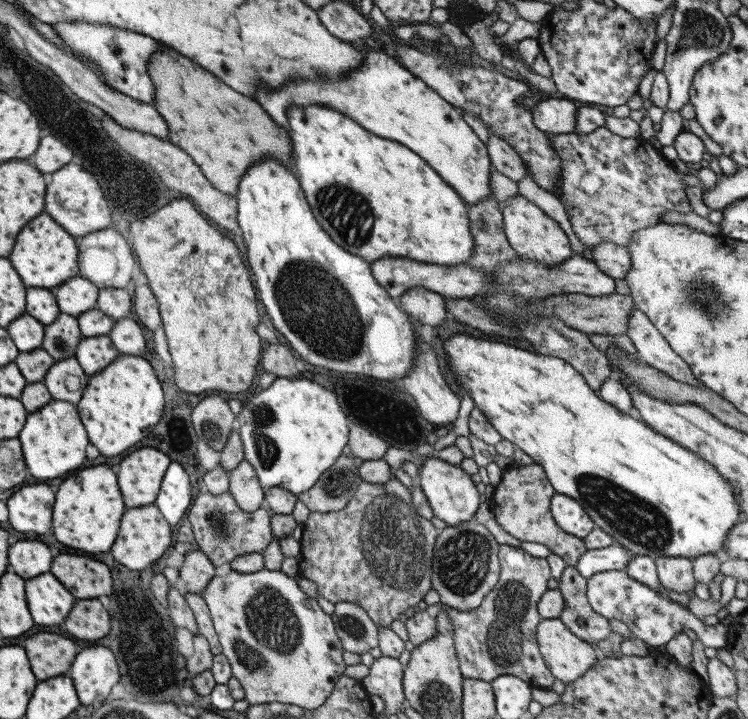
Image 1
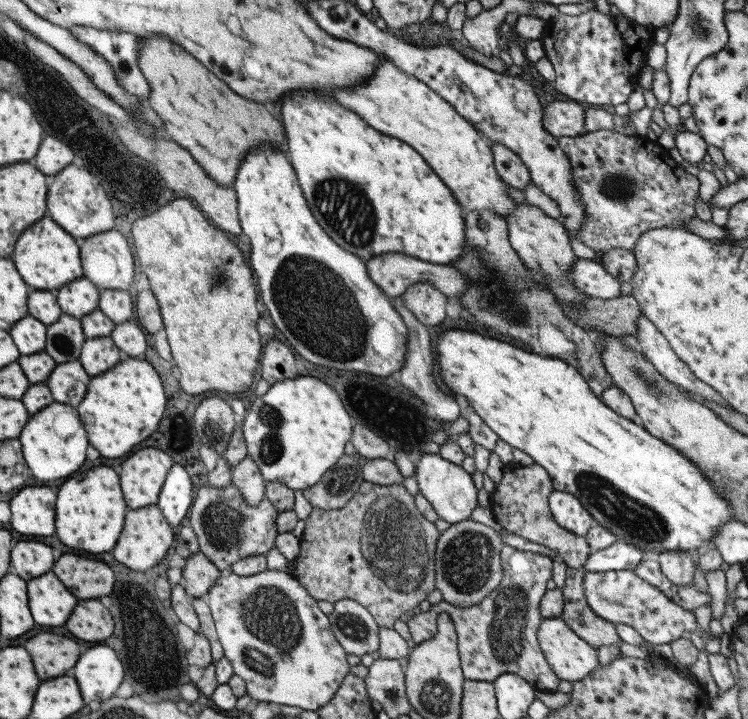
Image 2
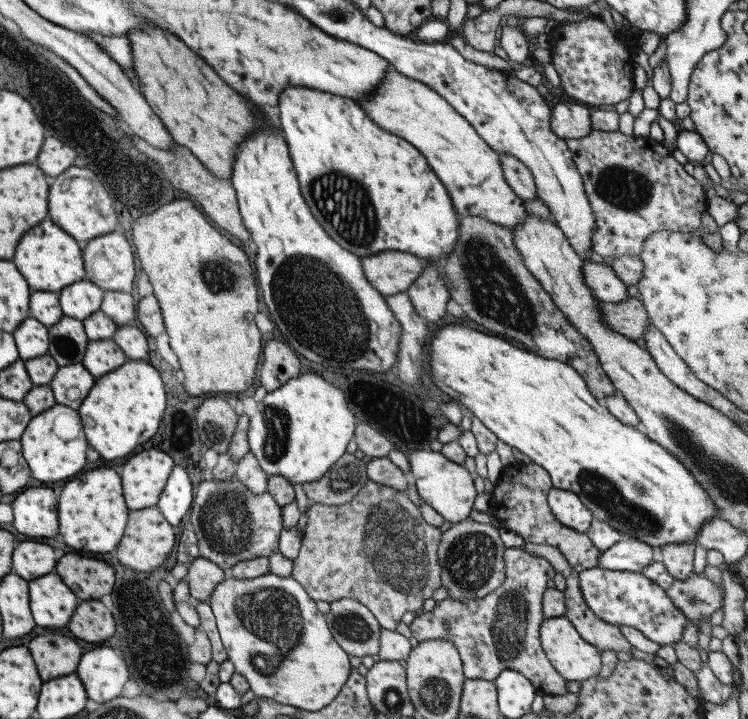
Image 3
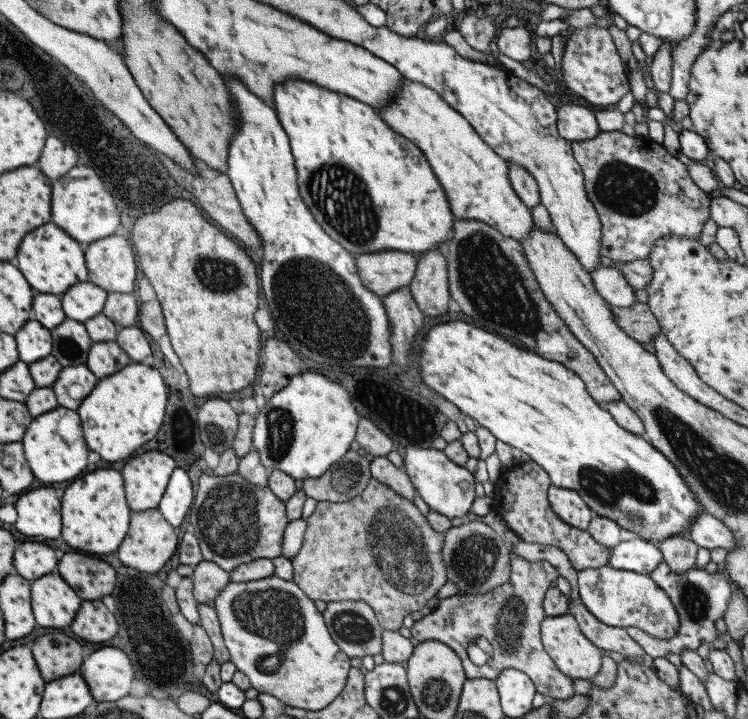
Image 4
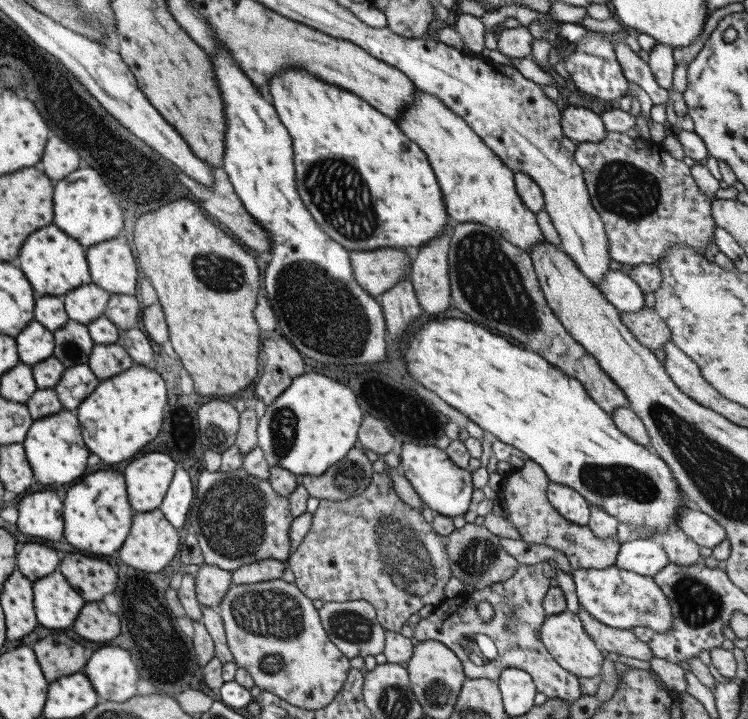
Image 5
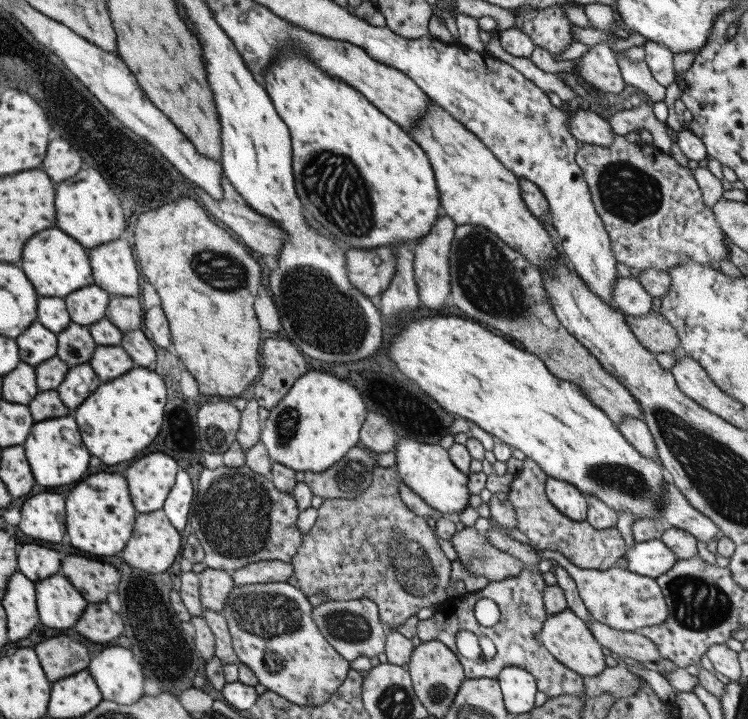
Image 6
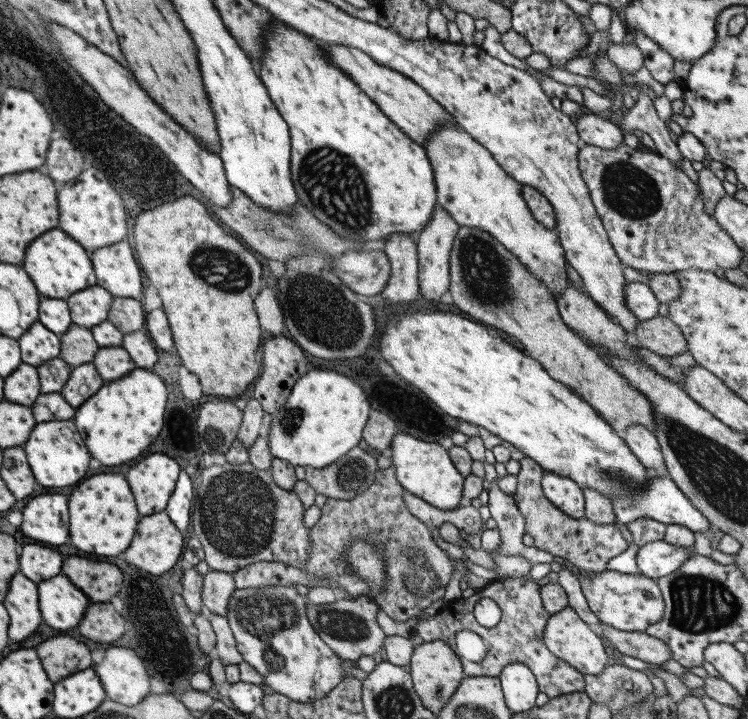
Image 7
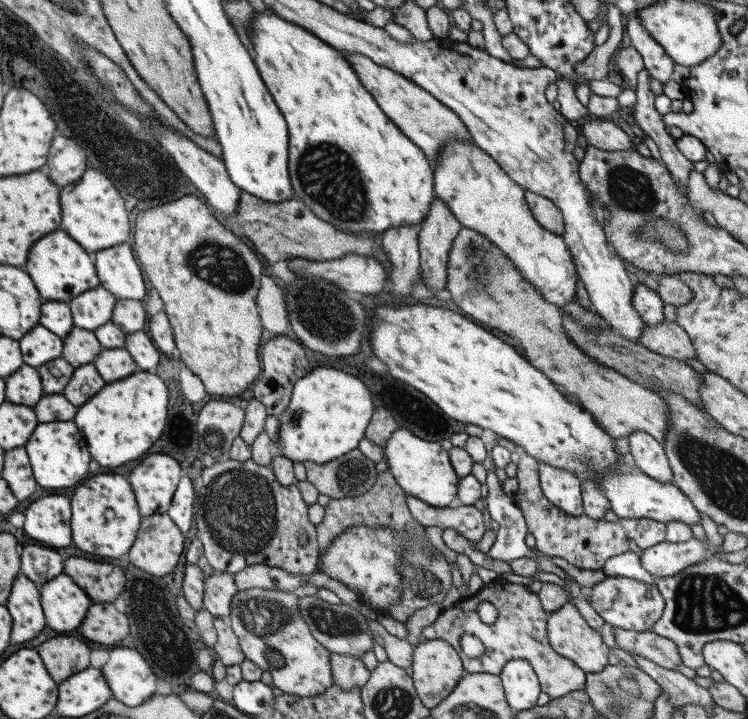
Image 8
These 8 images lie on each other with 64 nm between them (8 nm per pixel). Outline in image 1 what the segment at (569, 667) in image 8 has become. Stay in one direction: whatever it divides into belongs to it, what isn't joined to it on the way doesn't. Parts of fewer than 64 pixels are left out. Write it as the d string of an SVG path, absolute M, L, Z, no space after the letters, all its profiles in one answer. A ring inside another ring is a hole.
M507 544L500 545L498 558L500 578L479 607L462 612L439 603L427 606L424 610L414 609L408 613L405 622L408 638L414 647L432 640L438 634L438 614L446 612L454 626L454 648L464 679L473 678L491 683L496 677L508 674L521 678L532 687L549 689L556 678L540 654L536 631L542 619L538 612L538 602L549 590L550 564L546 558L534 557L521 547Z

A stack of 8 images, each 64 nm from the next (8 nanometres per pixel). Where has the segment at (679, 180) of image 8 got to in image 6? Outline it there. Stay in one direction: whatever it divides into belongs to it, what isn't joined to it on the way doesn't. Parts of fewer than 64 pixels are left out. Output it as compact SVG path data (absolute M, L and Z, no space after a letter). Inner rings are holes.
M644 101L638 108L616 112L607 119L612 126L615 134L625 135L634 129L645 128L653 135L653 145L662 150L662 152L672 156L672 140L668 136L666 126L654 117L652 107L646 105Z

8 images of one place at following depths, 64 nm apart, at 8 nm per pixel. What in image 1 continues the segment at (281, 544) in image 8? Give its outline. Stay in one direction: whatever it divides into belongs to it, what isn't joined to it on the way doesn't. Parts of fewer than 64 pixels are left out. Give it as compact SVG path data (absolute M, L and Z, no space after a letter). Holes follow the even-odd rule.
M203 490L192 502L187 524L192 526L199 549L206 554L215 567L228 564L234 560L234 557L246 553L261 553L274 539L270 527L273 512L267 506L250 513L245 511L240 510L240 506L236 504L236 500L229 492L221 496L213 496Z

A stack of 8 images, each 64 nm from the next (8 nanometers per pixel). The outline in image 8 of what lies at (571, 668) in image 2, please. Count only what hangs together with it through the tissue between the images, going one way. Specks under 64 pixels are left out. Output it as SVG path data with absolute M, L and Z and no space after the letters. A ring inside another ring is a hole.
M566 603L560 610L549 613L548 622L548 640L550 640L550 646L554 650L572 660L578 668L582 668L584 672L600 672L604 670L604 667L608 665L608 652L609 647L604 644L600 631L592 628L580 614L580 610L576 608L572 603Z

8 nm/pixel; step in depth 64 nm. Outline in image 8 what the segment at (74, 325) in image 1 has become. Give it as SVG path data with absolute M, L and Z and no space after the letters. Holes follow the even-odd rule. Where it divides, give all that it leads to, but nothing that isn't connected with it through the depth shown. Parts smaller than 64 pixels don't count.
M74 327L63 340L62 358L75 368L94 362L103 346L98 342L94 331Z

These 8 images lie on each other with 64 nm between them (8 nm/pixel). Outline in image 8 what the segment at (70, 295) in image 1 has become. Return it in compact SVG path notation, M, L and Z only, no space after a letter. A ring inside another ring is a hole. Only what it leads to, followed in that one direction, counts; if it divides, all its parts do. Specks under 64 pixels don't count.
M100 285L78 294L68 302L74 327L95 331L102 324L112 320L112 309L116 301L114 294Z

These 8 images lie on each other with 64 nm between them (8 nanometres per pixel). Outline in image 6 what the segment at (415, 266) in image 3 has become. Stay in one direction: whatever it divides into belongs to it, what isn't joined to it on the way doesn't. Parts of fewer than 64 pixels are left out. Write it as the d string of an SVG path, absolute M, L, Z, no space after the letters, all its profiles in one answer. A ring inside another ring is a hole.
M390 247L346 248L348 279L366 296L382 294L396 274L396 256Z

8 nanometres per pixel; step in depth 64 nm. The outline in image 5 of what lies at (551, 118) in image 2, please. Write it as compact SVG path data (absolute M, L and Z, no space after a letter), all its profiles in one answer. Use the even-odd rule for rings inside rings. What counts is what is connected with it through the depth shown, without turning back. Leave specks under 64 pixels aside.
M569 105L562 107L561 116L562 132L576 143L600 142L608 135L601 117L592 110Z

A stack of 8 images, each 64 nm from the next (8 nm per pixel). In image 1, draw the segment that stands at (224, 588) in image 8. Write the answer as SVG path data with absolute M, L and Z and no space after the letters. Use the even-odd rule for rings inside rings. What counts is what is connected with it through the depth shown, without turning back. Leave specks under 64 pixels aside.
M199 548L185 554L179 577L188 592L200 595L214 575L216 567Z

